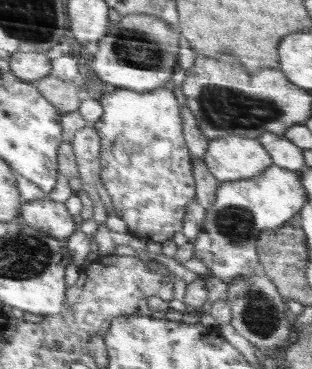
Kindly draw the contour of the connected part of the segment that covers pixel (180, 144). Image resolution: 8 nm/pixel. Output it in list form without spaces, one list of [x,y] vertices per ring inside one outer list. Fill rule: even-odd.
[[[171,88],[143,94],[117,90],[103,94],[100,100],[105,105],[105,114],[95,128],[102,138],[103,182],[117,215],[126,222],[129,233],[147,241],[166,243],[181,230],[187,204],[196,200],[197,195],[193,157],[185,146],[181,126],[182,108]]]

